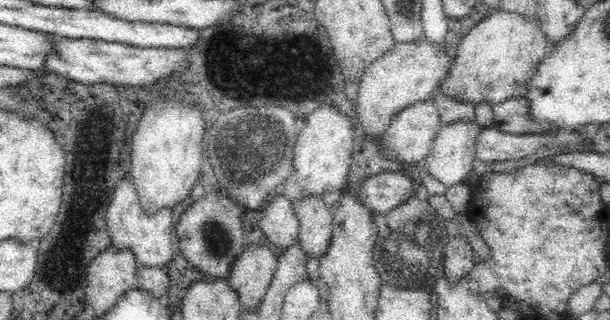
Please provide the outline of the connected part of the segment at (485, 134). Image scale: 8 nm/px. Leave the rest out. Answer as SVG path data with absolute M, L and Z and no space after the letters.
M492 126L482 128L474 141L475 159L482 160L482 162L519 160L533 154L541 147L552 145L562 147L563 145L585 144L582 137L571 129L564 129L556 133L554 137L552 135L508 134Z

